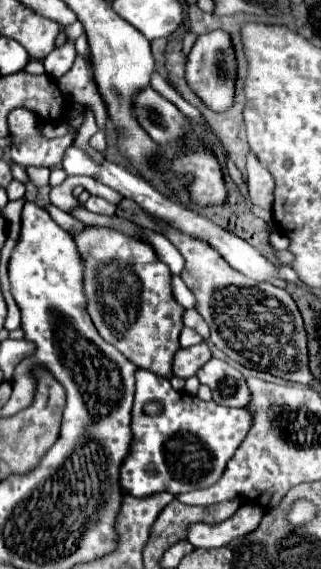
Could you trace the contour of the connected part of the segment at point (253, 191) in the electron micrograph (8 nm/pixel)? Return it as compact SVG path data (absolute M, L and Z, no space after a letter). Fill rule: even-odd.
M249 153L247 157L247 175L249 175L249 199L255 207L271 209L273 203L273 177L269 171Z

